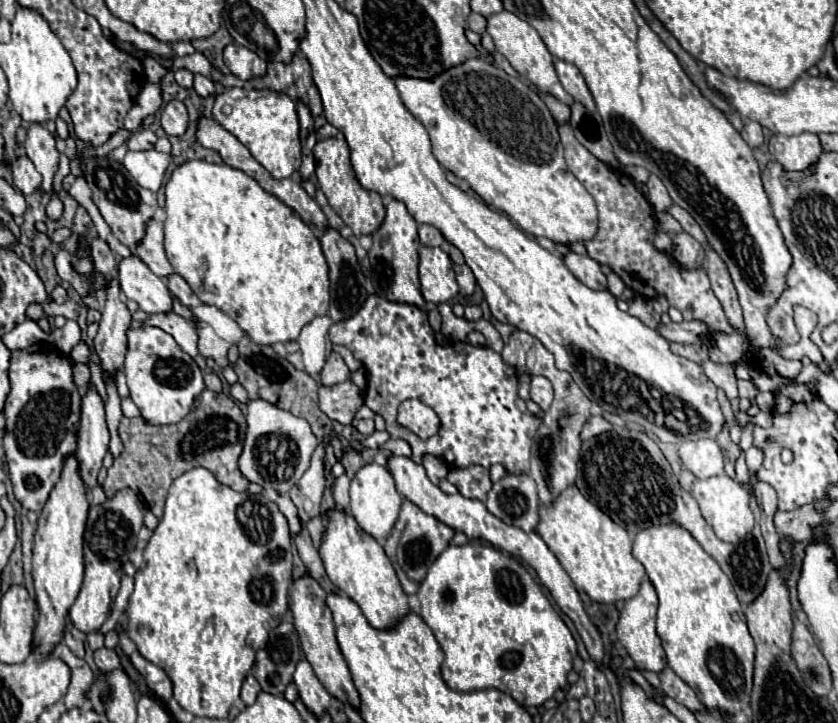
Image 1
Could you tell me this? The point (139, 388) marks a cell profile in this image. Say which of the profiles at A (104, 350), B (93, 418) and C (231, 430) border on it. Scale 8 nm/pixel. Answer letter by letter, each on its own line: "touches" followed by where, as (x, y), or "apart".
A: touches (127, 347)
B: apart
C: touches (165, 424)

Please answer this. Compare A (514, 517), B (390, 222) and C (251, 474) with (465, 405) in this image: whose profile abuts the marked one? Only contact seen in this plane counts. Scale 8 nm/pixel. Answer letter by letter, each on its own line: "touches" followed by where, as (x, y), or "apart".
A: touches (517, 474)
B: touches (399, 302)
C: apart

